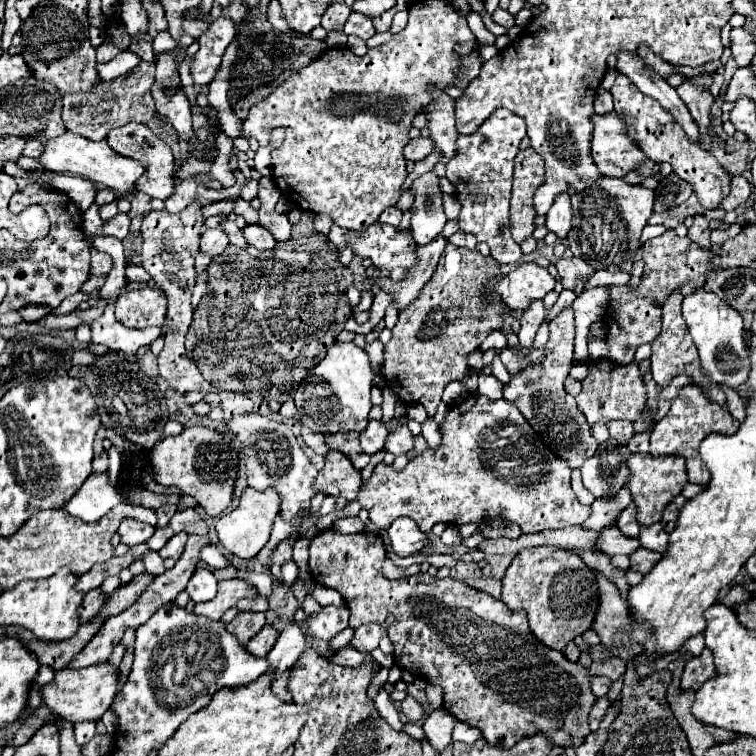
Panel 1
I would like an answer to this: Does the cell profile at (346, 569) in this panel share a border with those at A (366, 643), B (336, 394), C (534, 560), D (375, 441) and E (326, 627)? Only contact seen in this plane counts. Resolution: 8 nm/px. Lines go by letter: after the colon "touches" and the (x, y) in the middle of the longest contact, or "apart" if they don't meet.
A: touches (365, 624)
B: apart
C: touches (529, 626)
D: apart
E: touches (349, 615)

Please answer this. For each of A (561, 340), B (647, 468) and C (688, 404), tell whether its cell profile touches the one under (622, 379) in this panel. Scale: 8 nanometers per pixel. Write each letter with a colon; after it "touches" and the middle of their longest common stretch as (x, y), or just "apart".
A: touches (584, 415)
B: apart
C: apart

